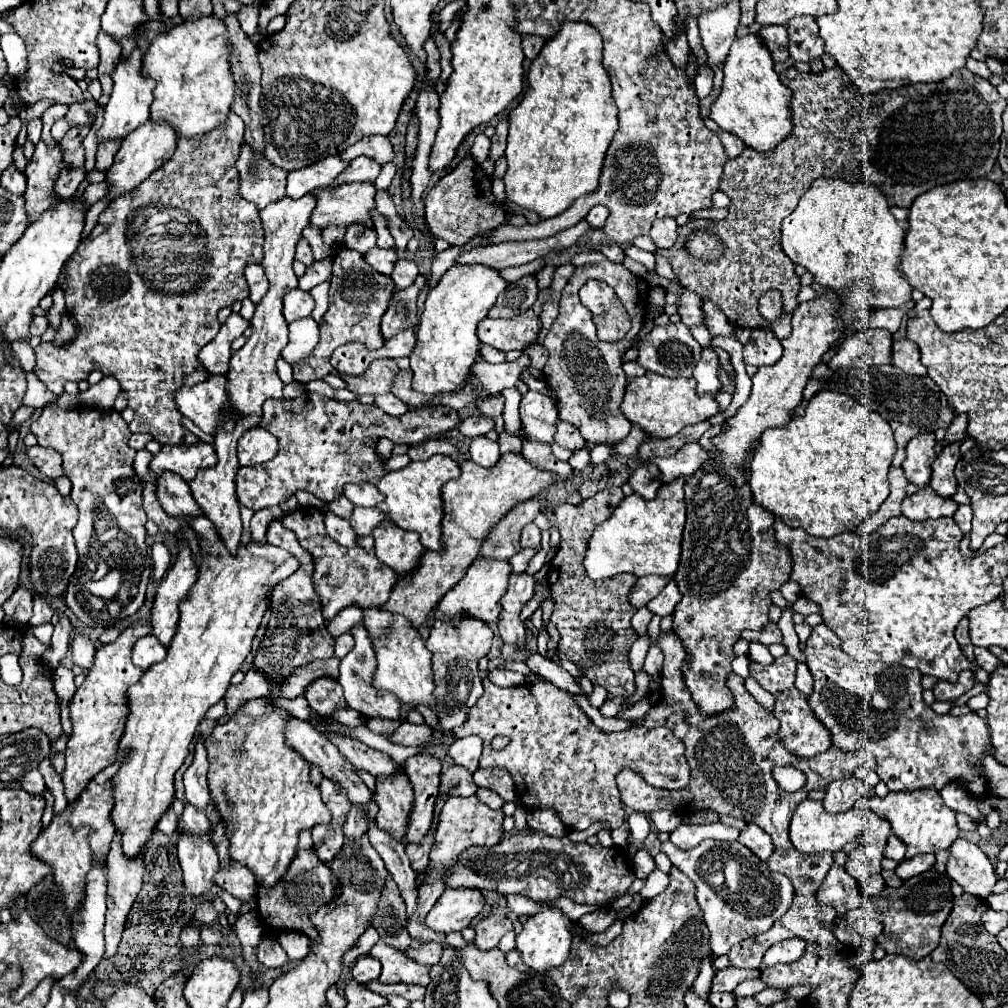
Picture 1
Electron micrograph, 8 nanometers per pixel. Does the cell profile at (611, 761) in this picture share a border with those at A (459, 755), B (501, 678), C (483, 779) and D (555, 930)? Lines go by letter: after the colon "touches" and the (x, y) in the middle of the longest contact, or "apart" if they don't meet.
A: touches (482, 744)
B: touches (500, 685)
C: touches (506, 772)
D: apart

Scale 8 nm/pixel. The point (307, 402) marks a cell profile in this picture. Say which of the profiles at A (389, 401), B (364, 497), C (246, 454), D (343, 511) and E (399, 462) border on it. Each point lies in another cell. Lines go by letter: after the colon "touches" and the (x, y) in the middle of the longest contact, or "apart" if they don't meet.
A: touches (388, 413)
B: touches (358, 483)
C: touches (276, 451)
D: touches (335, 498)
E: touches (383, 467)

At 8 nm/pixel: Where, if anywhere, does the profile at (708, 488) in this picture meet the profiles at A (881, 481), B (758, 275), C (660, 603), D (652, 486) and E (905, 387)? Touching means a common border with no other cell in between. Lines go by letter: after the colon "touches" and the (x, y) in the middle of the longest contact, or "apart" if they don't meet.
A: touches (753, 498)
B: touches (790, 323)
C: touches (679, 593)
D: apart
E: touches (805, 386)

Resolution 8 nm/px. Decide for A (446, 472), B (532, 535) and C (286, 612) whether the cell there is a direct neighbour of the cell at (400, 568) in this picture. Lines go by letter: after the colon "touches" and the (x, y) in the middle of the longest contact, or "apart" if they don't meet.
A: touches (408, 530)
B: apart
C: apart

